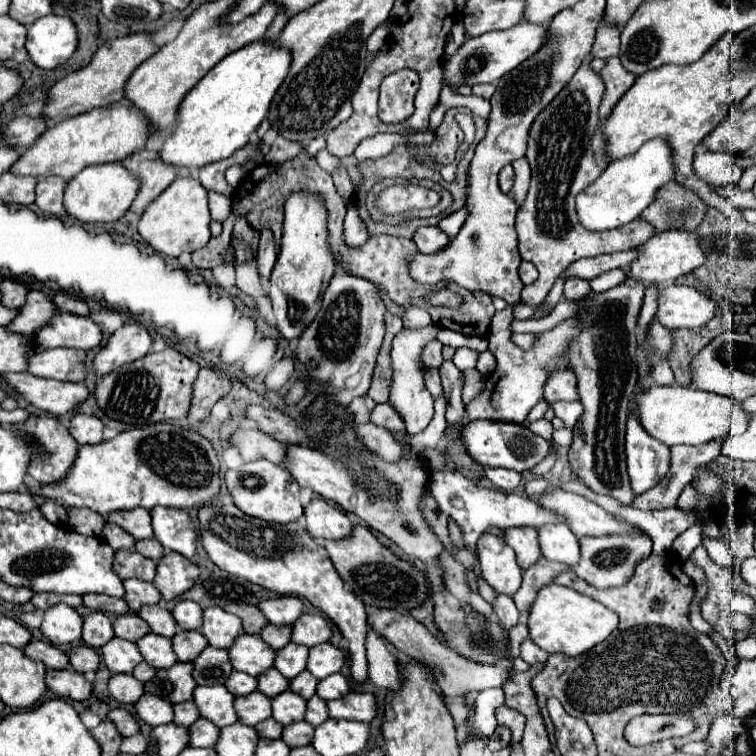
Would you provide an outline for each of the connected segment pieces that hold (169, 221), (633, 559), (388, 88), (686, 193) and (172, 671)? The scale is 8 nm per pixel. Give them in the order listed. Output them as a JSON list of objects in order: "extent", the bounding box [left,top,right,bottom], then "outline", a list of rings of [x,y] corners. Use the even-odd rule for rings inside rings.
[{"extent":[139,178,209,258],"outline":[[[177,178],[159,198],[151,202],[151,206],[147,206],[139,220],[139,234],[157,252],[177,258],[181,252],[195,252],[209,242],[209,222],[207,190],[195,178]]]},{"extent":[573,532,651,588],"outline":[[[645,532],[633,534],[633,536],[603,536],[603,538],[583,536],[581,538],[581,562],[573,568],[573,572],[595,588],[621,586],[629,582],[635,566],[641,560],[649,558],[649,554],[651,554],[651,538]]]},{"extent":[379,70,419,124],"outline":[[[397,70],[381,82],[379,118],[385,124],[405,122],[413,114],[413,98],[417,94],[419,74],[415,70]]]},{"extent":[641,182,709,232],"outline":[[[669,182],[659,190],[657,200],[647,210],[643,210],[641,218],[651,222],[657,232],[673,228],[695,230],[701,224],[707,208],[709,206],[697,198],[693,190],[677,182]]]},{"extent":[145,662,197,704],"outline":[[[177,662],[171,668],[161,668],[157,670],[153,680],[145,682],[145,692],[157,694],[171,704],[187,702],[191,700],[193,690],[197,686],[191,676],[191,670],[193,664],[185,664],[185,662]]]}]

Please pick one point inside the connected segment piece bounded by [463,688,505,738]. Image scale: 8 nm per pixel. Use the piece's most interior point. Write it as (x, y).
(484, 722)

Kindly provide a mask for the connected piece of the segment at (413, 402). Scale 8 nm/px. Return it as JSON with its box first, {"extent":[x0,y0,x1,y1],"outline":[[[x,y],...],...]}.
{"extent":[391,326,489,434],"outline":[[[429,326],[429,328],[421,328],[421,330],[401,330],[395,340],[393,340],[393,348],[391,348],[391,358],[393,358],[393,384],[391,384],[391,404],[399,410],[403,422],[405,422],[405,430],[409,434],[419,434],[427,428],[427,424],[433,418],[433,396],[429,394],[429,390],[423,384],[423,364],[419,362],[419,356],[415,352],[419,352],[419,348],[423,344],[427,344],[429,340],[437,338],[443,345],[450,345],[454,348],[469,347],[478,353],[488,350],[489,342],[487,338],[478,336],[465,336],[460,332],[455,332],[443,326]]]}

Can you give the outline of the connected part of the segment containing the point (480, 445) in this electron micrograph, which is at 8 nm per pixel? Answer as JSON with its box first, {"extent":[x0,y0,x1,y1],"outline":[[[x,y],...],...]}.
{"extent":[463,422,553,472],"outline":[[[465,422],[463,426],[463,444],[465,450],[483,466],[491,468],[511,468],[517,472],[527,472],[533,466],[537,466],[553,448],[551,440],[545,440],[537,434],[533,434],[525,424],[511,424],[511,422]]]}

